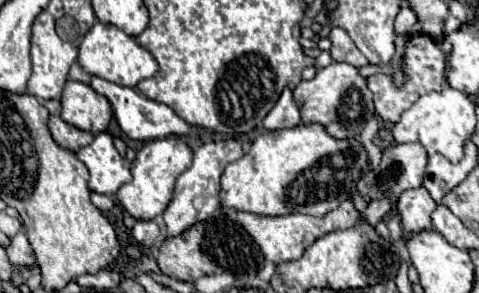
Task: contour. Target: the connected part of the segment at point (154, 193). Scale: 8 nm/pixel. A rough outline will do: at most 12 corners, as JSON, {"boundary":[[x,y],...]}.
{"boundary":[[179,138],[145,144],[117,204],[135,220],[153,220],[191,166]]}

